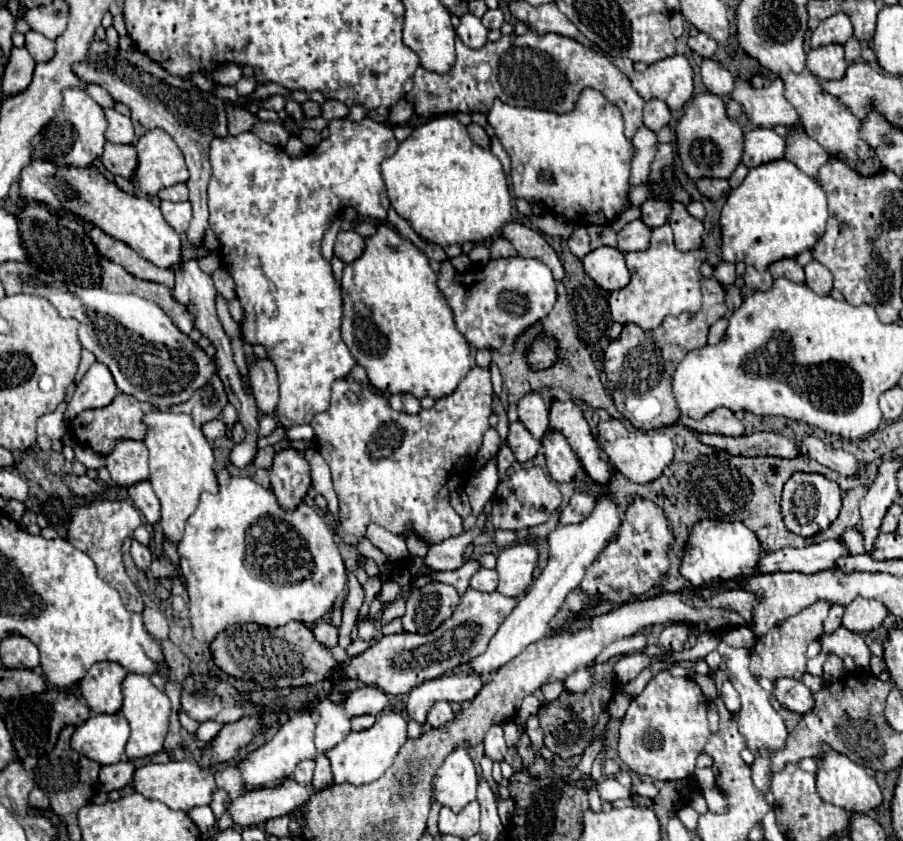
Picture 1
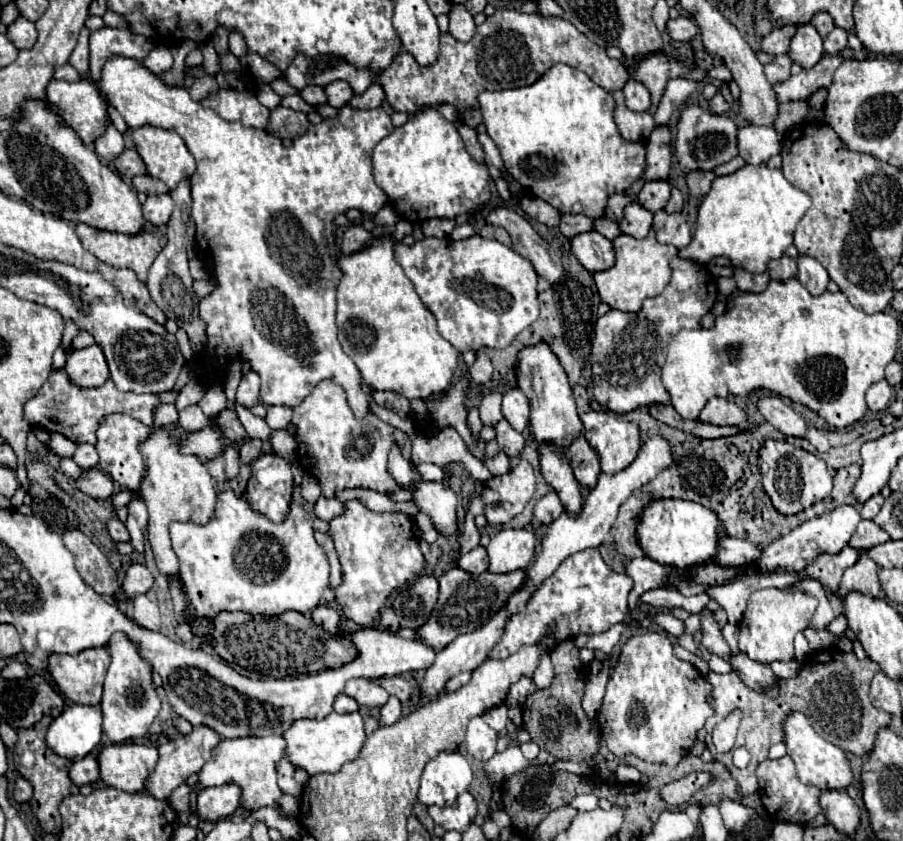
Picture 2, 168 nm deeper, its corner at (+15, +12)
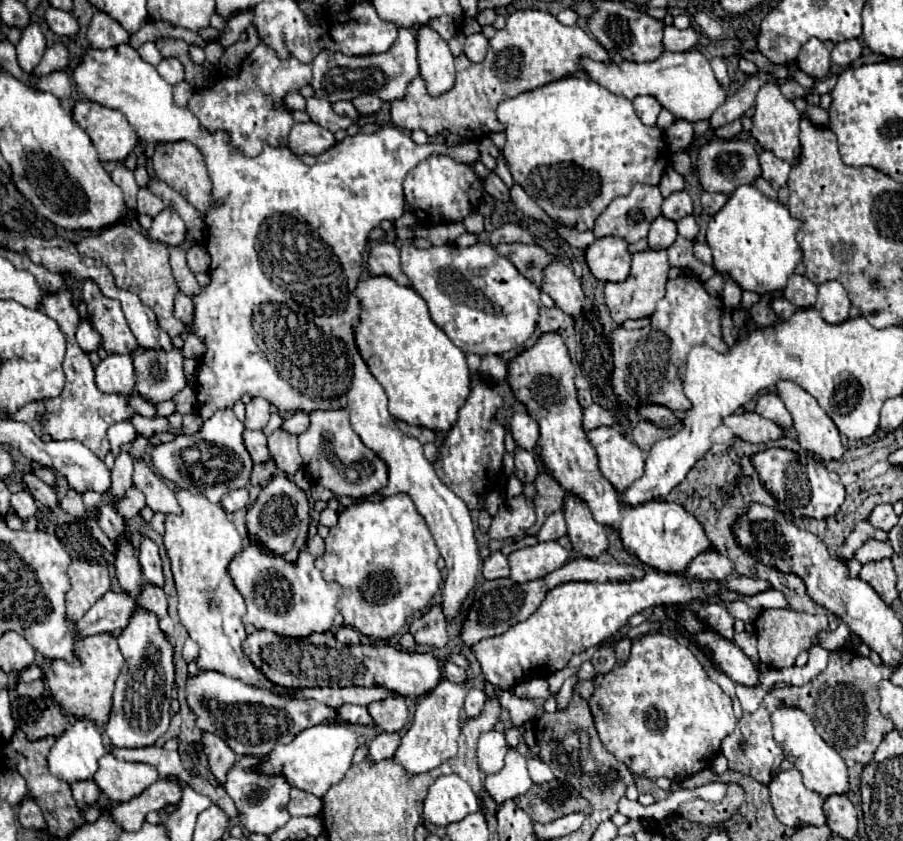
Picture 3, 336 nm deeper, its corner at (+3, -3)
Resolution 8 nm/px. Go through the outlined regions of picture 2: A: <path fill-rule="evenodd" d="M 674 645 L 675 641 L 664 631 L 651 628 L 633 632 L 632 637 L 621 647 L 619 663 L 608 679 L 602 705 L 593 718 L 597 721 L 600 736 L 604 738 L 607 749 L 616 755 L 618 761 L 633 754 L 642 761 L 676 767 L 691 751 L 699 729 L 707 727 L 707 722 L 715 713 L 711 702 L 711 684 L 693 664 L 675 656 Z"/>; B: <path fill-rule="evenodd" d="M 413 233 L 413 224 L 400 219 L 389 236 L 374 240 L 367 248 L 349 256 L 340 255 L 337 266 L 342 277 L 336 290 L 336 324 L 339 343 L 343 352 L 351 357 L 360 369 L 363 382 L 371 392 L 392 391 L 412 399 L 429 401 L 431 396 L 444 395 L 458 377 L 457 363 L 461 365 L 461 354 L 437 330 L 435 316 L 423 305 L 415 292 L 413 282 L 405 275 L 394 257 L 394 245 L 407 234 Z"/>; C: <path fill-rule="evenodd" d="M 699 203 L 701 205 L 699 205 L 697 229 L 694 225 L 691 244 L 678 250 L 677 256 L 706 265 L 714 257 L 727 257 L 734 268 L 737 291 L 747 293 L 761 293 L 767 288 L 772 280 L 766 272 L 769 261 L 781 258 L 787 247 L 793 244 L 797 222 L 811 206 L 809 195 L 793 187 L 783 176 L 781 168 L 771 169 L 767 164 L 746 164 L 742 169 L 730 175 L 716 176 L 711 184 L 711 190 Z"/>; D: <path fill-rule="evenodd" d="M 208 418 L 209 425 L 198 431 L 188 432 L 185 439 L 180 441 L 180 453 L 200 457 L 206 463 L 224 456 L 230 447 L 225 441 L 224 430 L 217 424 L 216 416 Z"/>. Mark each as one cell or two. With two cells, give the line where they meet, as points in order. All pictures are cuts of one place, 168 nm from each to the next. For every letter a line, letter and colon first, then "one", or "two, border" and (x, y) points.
A: one
B: one
C: two, border (734, 268), (739, 267), (748, 272), (765, 272)
D: one

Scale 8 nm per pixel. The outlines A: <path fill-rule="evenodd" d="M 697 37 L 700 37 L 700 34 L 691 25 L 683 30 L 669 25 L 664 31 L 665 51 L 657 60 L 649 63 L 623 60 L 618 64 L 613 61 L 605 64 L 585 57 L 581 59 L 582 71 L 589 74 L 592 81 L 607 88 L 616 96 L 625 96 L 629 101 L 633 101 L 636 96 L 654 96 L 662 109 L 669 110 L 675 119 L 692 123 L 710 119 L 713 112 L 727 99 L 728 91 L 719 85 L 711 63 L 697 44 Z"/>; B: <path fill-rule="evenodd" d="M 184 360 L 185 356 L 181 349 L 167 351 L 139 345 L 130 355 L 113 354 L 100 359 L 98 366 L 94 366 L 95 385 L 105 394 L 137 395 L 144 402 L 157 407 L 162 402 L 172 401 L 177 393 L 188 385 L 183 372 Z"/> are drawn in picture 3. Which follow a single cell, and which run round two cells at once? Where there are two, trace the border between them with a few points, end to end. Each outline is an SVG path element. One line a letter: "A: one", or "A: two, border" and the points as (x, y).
A: two, border (698, 48), (687, 51), (665, 50)
B: two, border (130, 355), (134, 374), (134, 394)

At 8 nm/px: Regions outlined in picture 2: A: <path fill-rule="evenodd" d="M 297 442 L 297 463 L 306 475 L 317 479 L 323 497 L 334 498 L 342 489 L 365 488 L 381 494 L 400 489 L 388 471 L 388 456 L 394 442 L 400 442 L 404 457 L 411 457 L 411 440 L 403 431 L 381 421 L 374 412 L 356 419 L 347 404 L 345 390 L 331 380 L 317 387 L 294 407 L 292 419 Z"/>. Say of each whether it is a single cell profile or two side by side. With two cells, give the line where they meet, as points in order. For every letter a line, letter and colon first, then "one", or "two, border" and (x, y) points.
A: one

